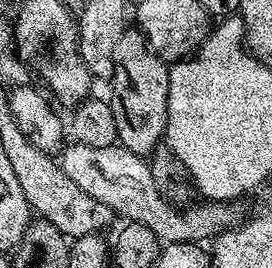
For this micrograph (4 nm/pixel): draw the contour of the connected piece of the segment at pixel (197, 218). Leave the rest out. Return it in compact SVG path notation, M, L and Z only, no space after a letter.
M73 141L60 152L59 162L63 173L67 173L67 177L71 177L71 181L75 181L75 185L79 185L87 197L103 201L103 205L111 208L114 216L122 220L147 225L147 229L151 229L151 233L155 233L162 244L201 245L216 239L221 232L234 226L235 218L228 202L200 201L182 207L169 203L155 187L148 162L144 158L134 157L127 148L120 145L95 149L91 145Z

